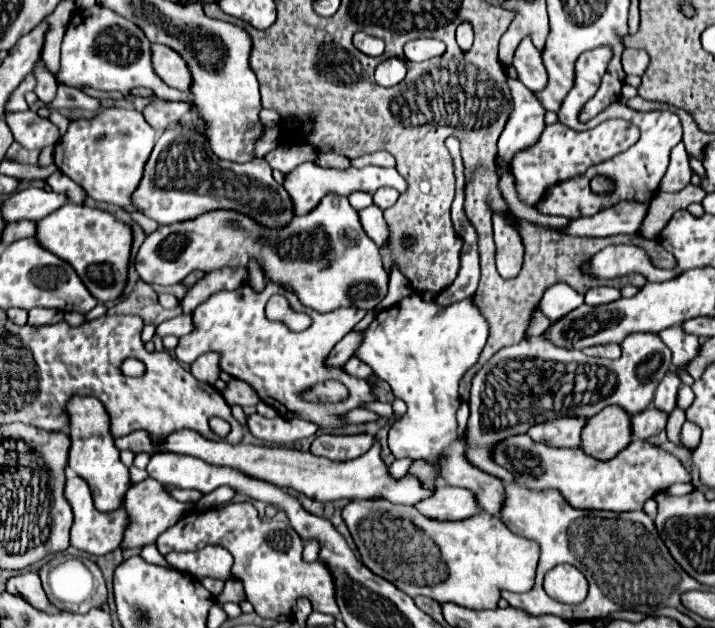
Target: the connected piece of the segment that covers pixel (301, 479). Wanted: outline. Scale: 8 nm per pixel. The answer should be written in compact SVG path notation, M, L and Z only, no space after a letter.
M136 430L128 436L122 436L116 440L118 450L132 450L134 454L146 452L150 456L160 454L160 452L170 452L170 454L180 454L180 456L194 456L204 460L206 464L216 464L216 466L228 466L234 468L250 478L264 480L268 484L274 484L278 488L292 488L296 492L306 494L312 500L318 502L330 502L330 500L340 499L386 499L392 504L404 504L412 506L418 500L424 500L426 496L432 494L432 490L426 490L414 480L414 476L404 476L402 480L392 480L388 476L388 470L380 458L380 446L374 444L370 452L366 452L360 458L354 458L350 462L334 462L324 456L314 456L308 450L296 450L296 448L286 448L286 446L254 446L254 444L228 444L224 440L208 440L202 434L194 430L176 430L170 432L168 436L154 440L146 430Z

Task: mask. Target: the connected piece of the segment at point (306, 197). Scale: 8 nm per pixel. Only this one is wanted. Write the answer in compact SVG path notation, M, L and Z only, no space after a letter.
M306 162L306 164L300 164L296 170L292 170L284 180L284 188L292 200L292 206L294 206L294 216L312 212L320 204L320 200L328 194L338 194L338 196L350 196L352 192L374 194L380 186L392 186L398 192L406 190L406 182L396 172L396 168L378 168L378 166L366 166L362 170L352 168L352 166L346 170L330 170L330 168L320 168L312 162Z

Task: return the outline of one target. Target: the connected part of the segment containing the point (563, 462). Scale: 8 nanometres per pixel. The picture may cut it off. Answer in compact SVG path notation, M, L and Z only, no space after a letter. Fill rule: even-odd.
M520 434L498 444L494 460L514 474L516 484L528 490L558 490L566 502L578 510L642 510L648 498L664 492L668 486L692 482L690 472L674 454L646 440L632 440L614 458L596 460L586 456L580 448L552 448L530 440L528 434Z

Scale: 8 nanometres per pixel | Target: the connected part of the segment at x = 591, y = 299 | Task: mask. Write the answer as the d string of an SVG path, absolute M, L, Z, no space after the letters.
M594 286L584 294L584 302L588 306L596 306L596 304L606 304L606 302L614 302L621 298L621 292L618 288L610 288L610 286Z

